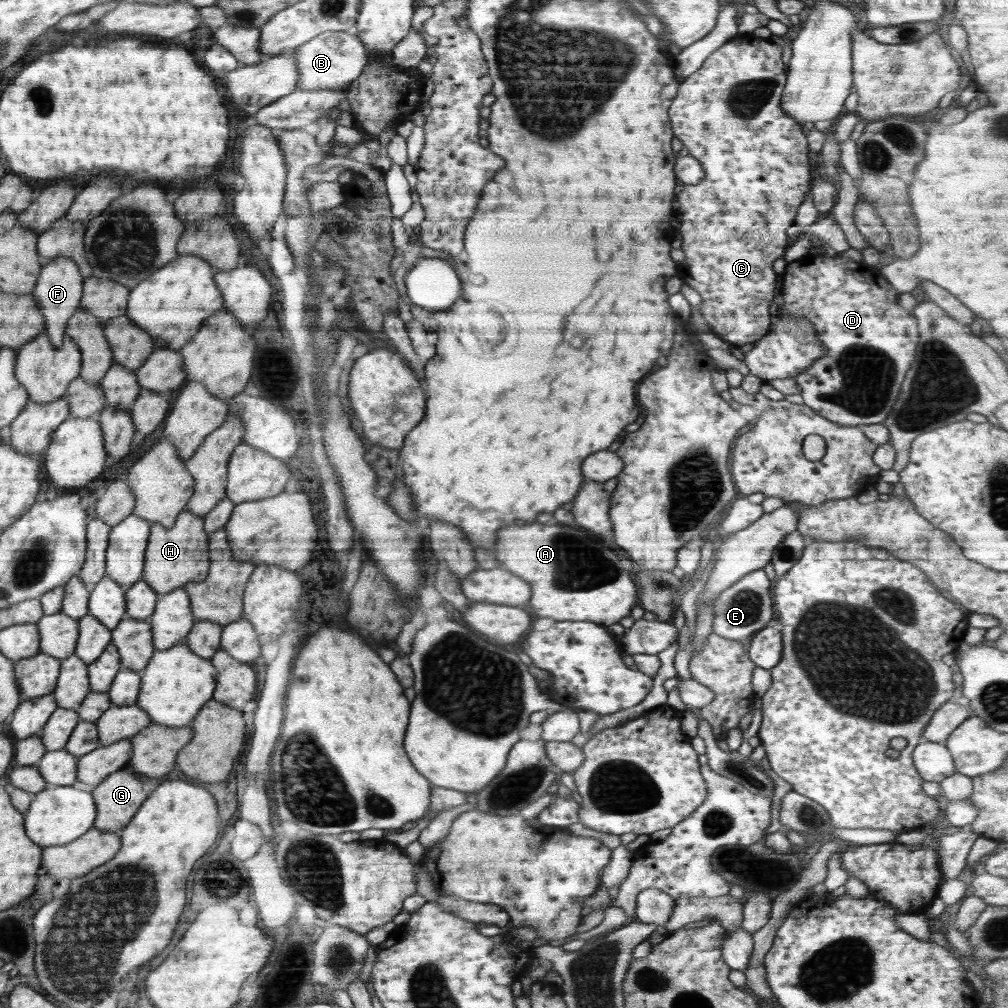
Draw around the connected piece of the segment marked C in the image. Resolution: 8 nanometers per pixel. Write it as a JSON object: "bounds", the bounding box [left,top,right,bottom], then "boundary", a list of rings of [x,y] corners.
{"bounds":[668,32,813,347],"boundary":[[[753,32],[737,34],[733,39],[716,48],[694,74],[680,83],[674,102],[670,105],[670,112],[668,112],[674,137],[682,142],[684,148],[688,149],[688,155],[697,160],[704,172],[700,184],[684,186],[684,190],[678,194],[678,204],[680,204],[680,212],[682,212],[682,218],[680,218],[682,220],[682,228],[680,228],[682,244],[677,245],[684,251],[685,256],[684,261],[676,265],[675,276],[700,294],[700,298],[702,298],[699,308],[700,314],[710,324],[711,332],[717,334],[730,345],[733,344],[737,347],[755,343],[769,331],[771,323],[768,308],[770,308],[770,303],[775,296],[776,282],[779,279],[779,276],[773,270],[772,263],[778,258],[784,257],[784,253],[788,249],[786,229],[794,224],[798,208],[805,200],[806,193],[810,191],[813,181],[810,175],[812,155],[807,146],[806,130],[803,129],[803,124],[786,115],[780,107],[786,80],[787,68],[782,61],[782,47],[780,45],[770,39],[758,38]]]}

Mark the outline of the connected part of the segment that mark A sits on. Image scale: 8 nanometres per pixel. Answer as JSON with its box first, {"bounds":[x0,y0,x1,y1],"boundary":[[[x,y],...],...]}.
{"bounds":[491,521,638,628],"boundary":[[[555,521],[510,526],[502,528],[502,532],[498,534],[498,542],[491,550],[496,552],[496,559],[504,560],[503,568],[530,584],[532,590],[529,601],[532,612],[540,618],[551,618],[555,621],[588,621],[608,628],[630,616],[632,608],[638,605],[636,583],[630,577],[630,573],[620,565],[620,558],[614,553],[613,545],[606,537],[588,528]]]}

